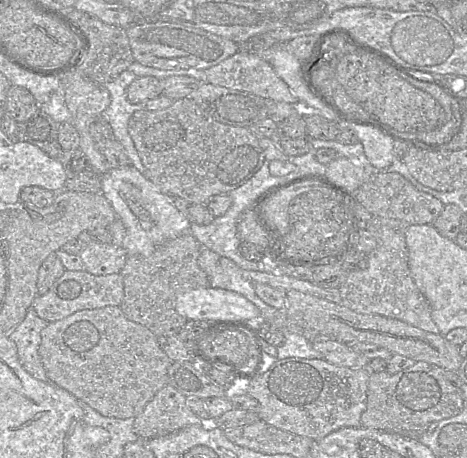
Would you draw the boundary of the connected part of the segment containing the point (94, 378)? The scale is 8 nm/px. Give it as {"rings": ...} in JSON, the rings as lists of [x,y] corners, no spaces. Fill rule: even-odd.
{"rings":[[[107,306],[100,309],[81,310],[65,317],[64,319],[49,322],[49,324],[41,332],[41,342],[38,353],[47,377],[51,382],[50,385],[58,386],[68,391],[79,401],[90,406],[105,417],[119,419],[126,419],[130,417],[135,418],[144,410],[145,406],[153,399],[157,392],[168,384],[167,371],[172,363],[169,357],[160,348],[158,338],[143,325],[130,321],[119,306]]]}

